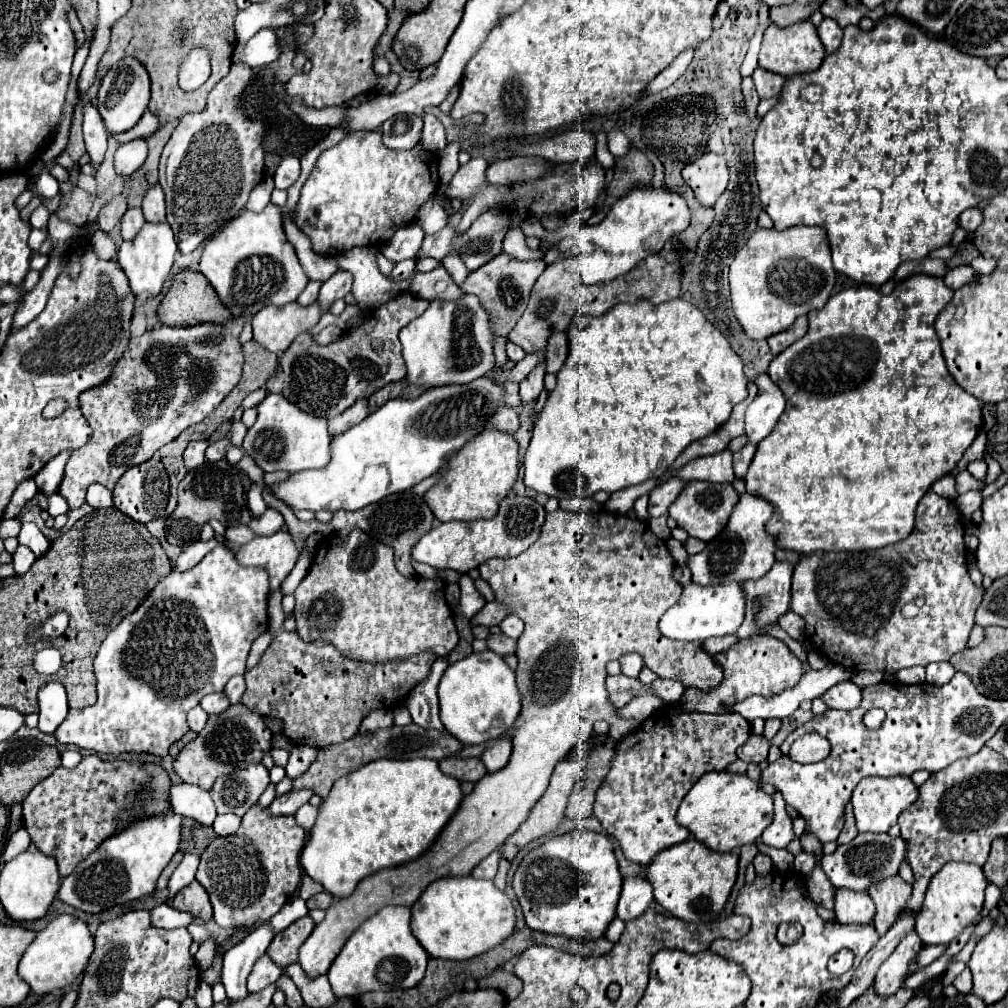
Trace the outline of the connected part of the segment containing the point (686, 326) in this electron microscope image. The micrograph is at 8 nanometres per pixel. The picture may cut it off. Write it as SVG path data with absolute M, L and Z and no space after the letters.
M684 299L668 301L662 305L652 305L648 301L640 301L636 305L620 303L612 307L602 317L588 317L588 315L576 315L568 329L568 341L570 341L570 353L566 359L566 365L558 373L558 383L554 391L548 395L548 401L544 409L538 413L532 429L532 439L528 445L528 451L524 455L524 483L526 487L544 493L548 497L556 499L570 499L570 497L592 497L598 491L604 493L616 493L632 485L640 485L648 479L658 479L662 473L668 471L668 467L674 463L674 459L694 441L700 441L708 435L712 435L720 425L724 425L734 409L734 405L742 403L748 397L748 379L744 377L740 357L732 351L730 343L712 327L702 311L694 307L692 303Z

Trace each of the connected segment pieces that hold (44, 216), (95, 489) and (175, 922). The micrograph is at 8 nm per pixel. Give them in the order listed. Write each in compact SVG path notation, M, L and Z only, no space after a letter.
M41 205L37 209L33 211L33 213L30 216L30 224L33 228L36 229L46 229L48 226L48 219L50 217L50 213L48 210Z
M92 483L92 487L88 487L86 501L88 501L94 509L112 507L112 491L106 489L106 487L100 485L100 483Z
M168 903L156 905L150 911L150 921L154 927L162 927L162 929L176 929L176 927L188 927L192 923L192 915L184 913L184 911L176 911L174 907L170 907Z

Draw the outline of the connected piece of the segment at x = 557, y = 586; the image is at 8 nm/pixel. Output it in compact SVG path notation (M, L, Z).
M554 511L546 515L542 533L534 545L530 545L524 553L510 559L488 559L482 563L480 577L490 583L496 593L496 599L514 607L514 613L524 621L524 633L518 639L518 669L516 669L516 683L522 695L522 711L514 723L516 735L512 739L512 757L504 771L496 771L492 775L484 775L474 791L464 797L460 803L460 811L452 817L452 823L444 827L436 845L430 847L426 855L420 859L406 863L404 867L396 867L390 871L378 871L364 879L356 891L348 899L340 899L326 909L326 917L318 923L312 935L304 941L298 949L298 965L310 979L326 975L332 961L340 953L346 939L378 909L384 905L406 905L412 903L424 893L424 889L442 879L442 877L464 877L470 875L472 869L488 857L496 847L500 847L530 815L532 807L544 795L550 775L566 757L572 747L578 743L587 742L593 732L596 721L606 721L610 725L610 737L624 739L626 735L634 733L640 723L632 719L624 719L608 699L608 691L604 687L606 679L606 663L612 659L620 659L620 655L628 651L636 651L644 657L646 667L654 669L658 677L676 679L684 687L698 687L708 691L718 685L722 679L720 667L712 661L708 653L702 651L702 643L680 643L674 639L664 639L658 633L658 619L662 613L672 607L682 593L682 587L674 583L672 569L674 561L664 547L666 543L658 539L644 521L630 519L620 513L566 513Z

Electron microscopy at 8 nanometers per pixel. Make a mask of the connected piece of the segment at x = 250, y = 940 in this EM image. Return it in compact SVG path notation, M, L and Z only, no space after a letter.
M270 923L256 927L246 939L224 953L222 965L222 985L230 1001L242 1001L248 997L246 979L252 971L252 965L266 953L276 931Z

